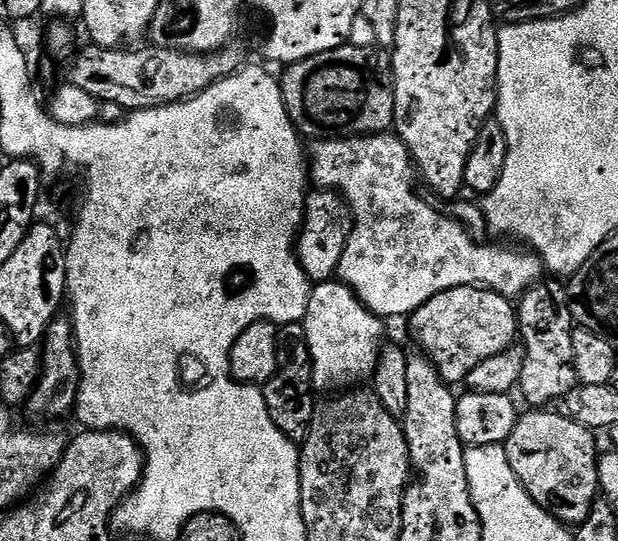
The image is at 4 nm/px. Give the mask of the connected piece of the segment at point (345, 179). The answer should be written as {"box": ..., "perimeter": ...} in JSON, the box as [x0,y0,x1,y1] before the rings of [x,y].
{"box":[309,132,545,320],"perimeter":[[[384,132],[382,134],[365,134],[357,138],[332,136],[316,141],[312,146],[315,147],[313,147],[312,150],[310,147],[309,150],[310,181],[314,183],[316,187],[330,188],[338,192],[351,215],[351,235],[349,236],[349,244],[341,256],[341,264],[339,265],[339,272],[337,275],[338,281],[346,284],[347,287],[349,287],[373,313],[379,315],[380,318],[390,320],[390,318],[399,318],[402,314],[404,314],[404,316],[410,316],[415,313],[417,308],[424,306],[433,296],[437,296],[441,292],[452,290],[458,286],[486,286],[487,289],[493,290],[501,296],[515,300],[522,296],[530,286],[534,286],[536,282],[544,277],[545,267],[538,254],[527,248],[514,250],[511,246],[482,246],[481,243],[474,242],[474,240],[471,239],[470,232],[467,231],[461,223],[454,222],[453,219],[446,218],[443,214],[438,214],[425,199],[419,198],[418,192],[415,191],[417,170],[413,165],[410,150],[408,150],[405,143],[399,139],[398,134],[394,132]]]}

